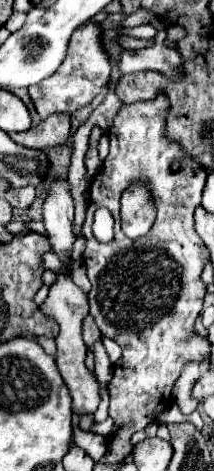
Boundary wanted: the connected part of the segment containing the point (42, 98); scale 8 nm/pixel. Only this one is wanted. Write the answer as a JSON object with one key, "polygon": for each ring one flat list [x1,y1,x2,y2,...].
{"polygon":[[85,23,73,31,69,51,61,67,49,79,43,79,39,85,29,87,29,95,41,119,47,119,53,113,71,115,77,109,89,105,95,99,95,95,103,87,107,87,109,79,111,79,111,57,103,45,103,27,101,23]]}

